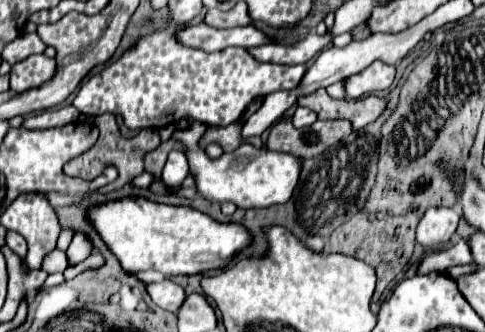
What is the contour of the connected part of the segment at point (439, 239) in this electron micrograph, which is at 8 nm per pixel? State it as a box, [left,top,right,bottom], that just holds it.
[417,208,459,246]

